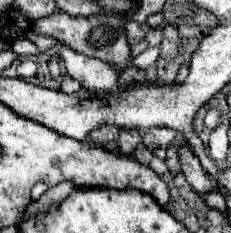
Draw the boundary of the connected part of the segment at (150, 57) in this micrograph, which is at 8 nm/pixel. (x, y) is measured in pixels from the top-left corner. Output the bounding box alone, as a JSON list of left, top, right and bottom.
[135,47,159,70]

